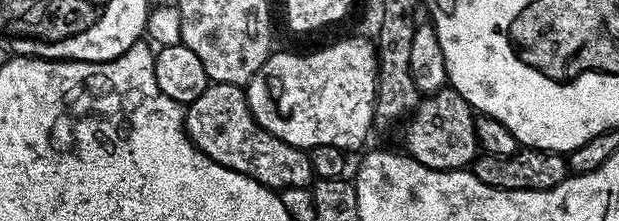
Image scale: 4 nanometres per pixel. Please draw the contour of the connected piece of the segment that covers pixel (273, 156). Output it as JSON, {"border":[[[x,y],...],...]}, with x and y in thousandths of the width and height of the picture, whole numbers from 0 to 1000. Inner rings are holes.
{"border":[[[341,371],[317,452],[305,462],[299,507],[300,606],[312,633],[313,665],[362,760],[399,787],[444,869],[456,869],[460,842],[499,846],[509,819],[499,692],[420,579],[401,489],[393,394]]]}

